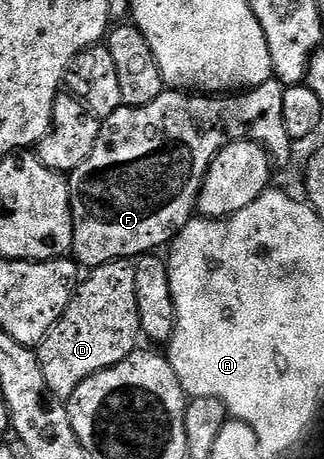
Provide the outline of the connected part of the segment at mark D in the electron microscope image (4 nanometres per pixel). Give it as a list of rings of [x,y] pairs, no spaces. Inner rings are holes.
[[[120,259],[102,267],[92,268],[89,275],[73,293],[73,300],[59,317],[59,321],[45,334],[45,340],[36,348],[37,359],[41,363],[43,375],[47,377],[47,387],[58,400],[68,401],[71,393],[87,377],[114,367],[119,361],[138,350],[137,337],[142,334],[139,301],[136,293],[136,266]]]

